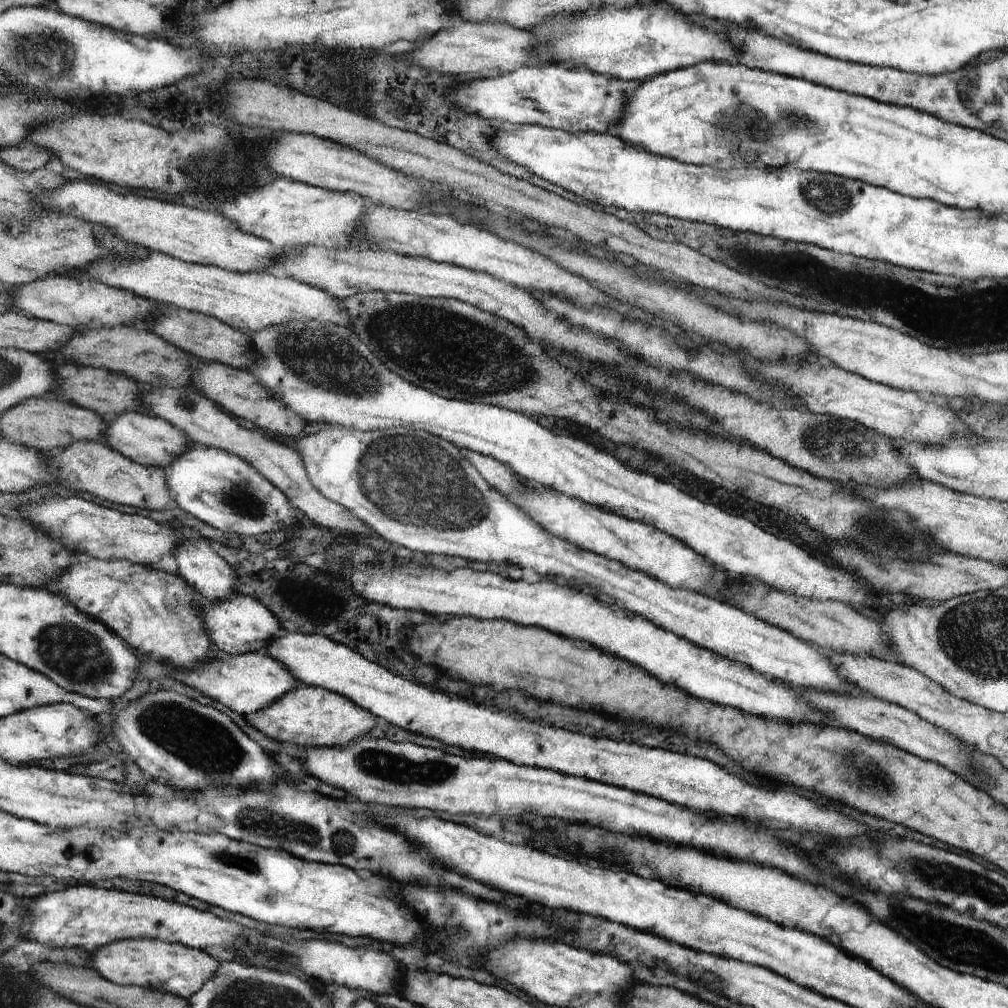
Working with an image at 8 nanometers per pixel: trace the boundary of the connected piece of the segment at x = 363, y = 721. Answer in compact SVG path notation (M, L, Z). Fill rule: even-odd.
M296 684L295 688L287 693L280 701L273 703L268 709L260 710L252 715L252 726L258 728L262 734L297 744L299 747L340 747L352 744L364 736L368 736L370 730L376 726L376 716L364 707L336 694L334 691L322 687Z

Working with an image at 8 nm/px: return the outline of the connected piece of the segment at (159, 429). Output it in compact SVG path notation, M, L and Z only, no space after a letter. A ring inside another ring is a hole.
M126 412L122 416L118 416L117 420L110 421L110 428L108 428L108 432L104 432L100 442L108 444L110 448L118 450L134 462L144 466L162 466L164 468L178 462L178 458L180 458L178 454L186 454L194 443L184 430L170 424L168 420L140 412Z

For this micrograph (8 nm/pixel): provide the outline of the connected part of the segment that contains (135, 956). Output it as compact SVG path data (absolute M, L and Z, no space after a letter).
M126 939L96 951L93 967L119 985L138 985L191 999L217 976L221 962L205 950L156 939Z

